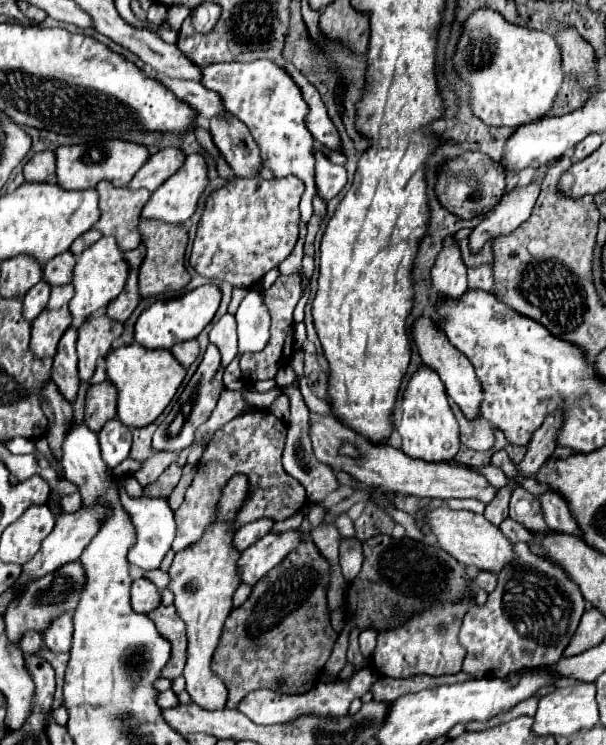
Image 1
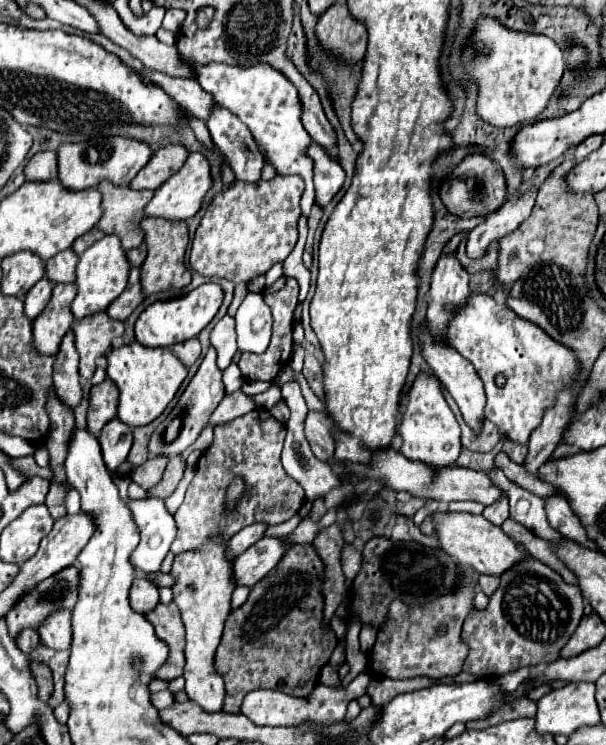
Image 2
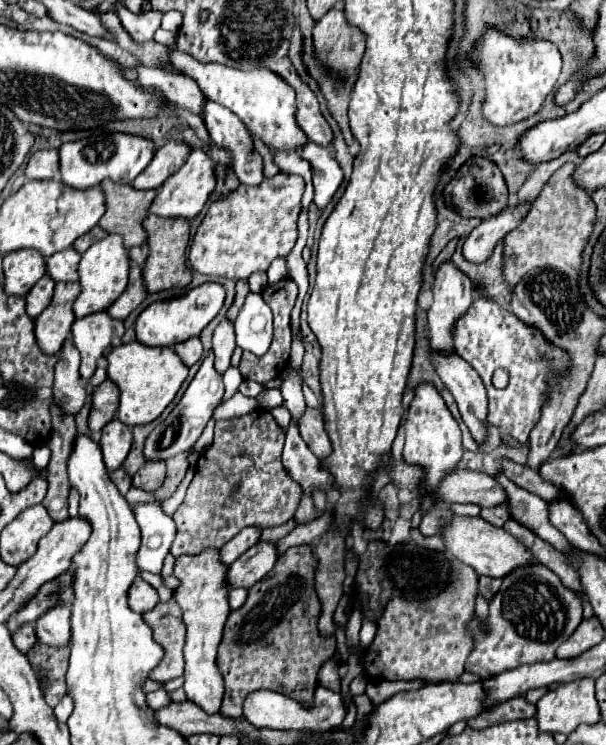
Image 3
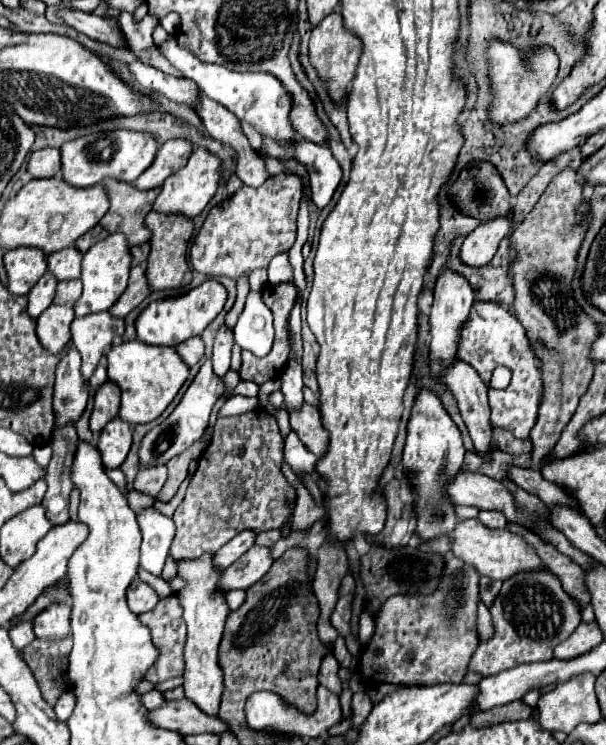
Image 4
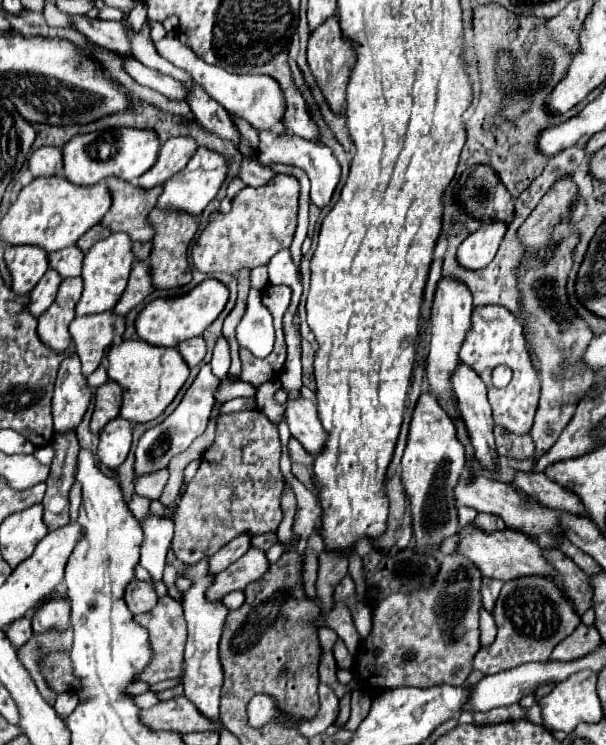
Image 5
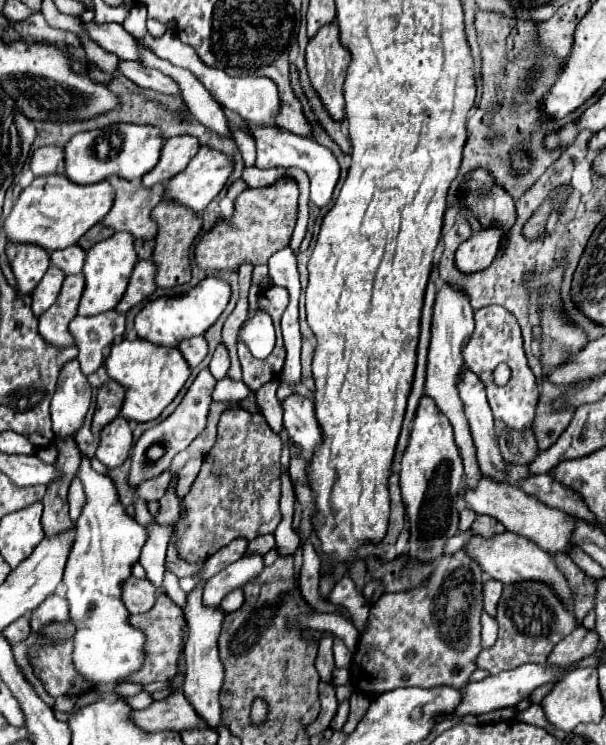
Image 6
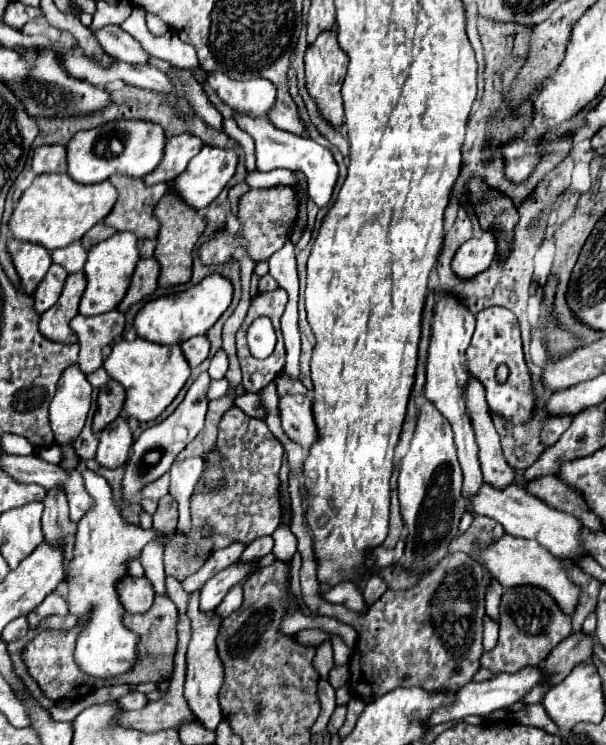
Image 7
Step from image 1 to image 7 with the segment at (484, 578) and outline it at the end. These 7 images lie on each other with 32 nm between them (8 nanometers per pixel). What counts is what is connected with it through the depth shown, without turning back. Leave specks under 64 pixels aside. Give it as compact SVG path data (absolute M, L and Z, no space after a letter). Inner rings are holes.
M492 580L488 586L486 586L486 614L492 618L492 620L498 620L498 606L500 606L500 596L502 596L504 588L498 580Z

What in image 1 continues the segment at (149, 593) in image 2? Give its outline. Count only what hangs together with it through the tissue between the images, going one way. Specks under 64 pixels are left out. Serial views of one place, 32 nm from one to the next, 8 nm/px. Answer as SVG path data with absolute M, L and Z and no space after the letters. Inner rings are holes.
M146 578L132 582L132 610L138 614L150 614L160 606L160 590Z

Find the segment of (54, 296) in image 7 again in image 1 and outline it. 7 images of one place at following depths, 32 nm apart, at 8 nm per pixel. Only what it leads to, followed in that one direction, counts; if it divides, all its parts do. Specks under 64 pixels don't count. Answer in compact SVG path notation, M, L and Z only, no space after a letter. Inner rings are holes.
M44 280L38 282L34 288L30 288L28 294L22 300L22 304L24 304L22 306L22 314L24 314L24 318L32 322L44 310L48 298L50 298L50 286Z

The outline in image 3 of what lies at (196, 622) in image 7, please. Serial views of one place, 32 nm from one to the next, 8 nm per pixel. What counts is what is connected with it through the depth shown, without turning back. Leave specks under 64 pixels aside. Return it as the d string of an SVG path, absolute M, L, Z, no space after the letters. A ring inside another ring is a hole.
M208 548L200 554L180 556L174 564L174 576L180 580L180 586L174 590L174 600L184 612L186 624L186 646L184 646L184 692L188 700L198 704L204 712L216 714L224 698L224 680L216 668L216 648L222 638L224 622L230 614L230 586L226 582L228 566L220 560L220 548Z

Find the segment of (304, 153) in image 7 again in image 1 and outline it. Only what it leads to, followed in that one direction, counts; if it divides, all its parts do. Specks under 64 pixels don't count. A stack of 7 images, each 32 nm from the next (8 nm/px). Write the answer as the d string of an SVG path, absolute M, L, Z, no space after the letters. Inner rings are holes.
M314 148L314 154L316 154L316 186L318 186L318 192L324 200L330 200L346 186L346 180L348 180L346 168L332 164L320 152L320 148Z

